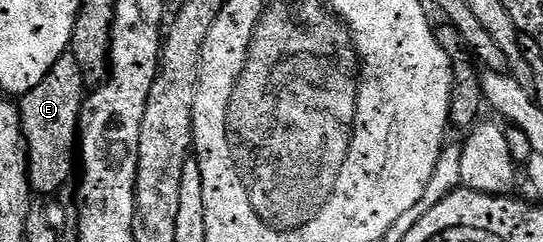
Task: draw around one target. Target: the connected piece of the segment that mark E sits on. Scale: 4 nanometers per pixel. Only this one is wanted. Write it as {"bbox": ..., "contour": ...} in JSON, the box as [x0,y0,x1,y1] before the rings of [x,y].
{"bbox":[18,54,85,198],"contour":[[[70,54],[62,56],[33,90],[18,101],[19,117],[23,123],[23,136],[27,140],[27,177],[32,193],[51,198],[55,191],[71,176],[71,160],[77,156],[77,129],[83,109],[85,85],[81,66]]]}

